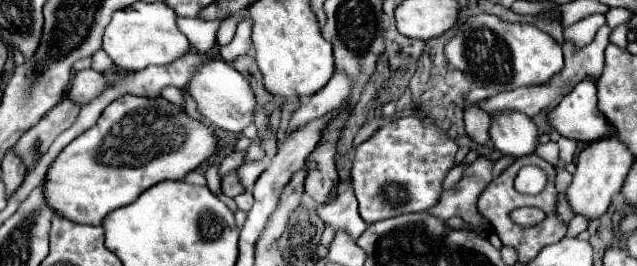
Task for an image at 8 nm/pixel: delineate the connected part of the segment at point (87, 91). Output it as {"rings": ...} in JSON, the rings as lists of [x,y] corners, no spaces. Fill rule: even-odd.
{"rings":[[[84,69],[84,71],[78,71],[74,75],[74,81],[72,81],[72,87],[68,91],[68,97],[76,103],[80,103],[80,107],[88,105],[90,101],[94,101],[96,97],[100,97],[106,87],[108,87],[110,79],[108,75],[104,73],[98,73],[94,69]]]}

